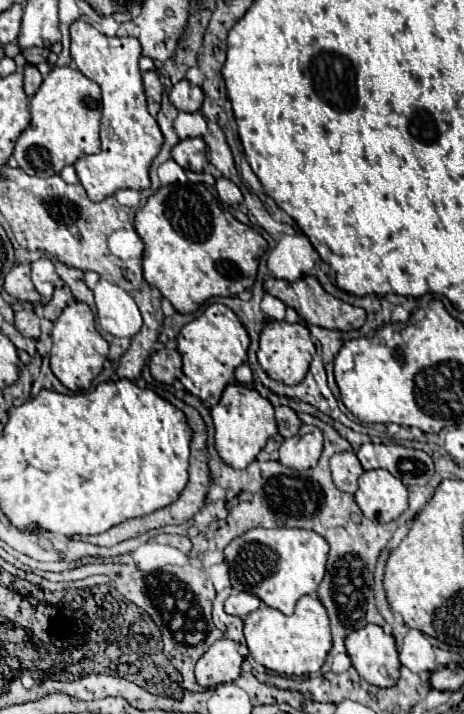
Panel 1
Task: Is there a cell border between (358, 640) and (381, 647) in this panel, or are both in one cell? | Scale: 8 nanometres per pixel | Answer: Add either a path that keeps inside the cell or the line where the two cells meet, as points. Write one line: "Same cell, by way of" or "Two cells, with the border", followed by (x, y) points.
Same cell, by way of (377, 651)

